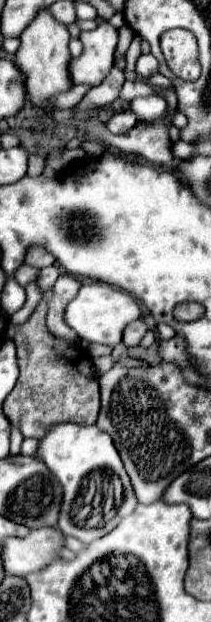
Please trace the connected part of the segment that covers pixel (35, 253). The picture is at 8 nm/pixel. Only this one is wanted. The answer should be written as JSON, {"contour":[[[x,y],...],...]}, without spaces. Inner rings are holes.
{"contour":[[[32,245],[32,247],[28,247],[28,251],[26,251],[24,263],[30,265],[30,267],[46,267],[46,265],[52,265],[52,263],[54,263],[54,257],[52,257],[44,247]]]}

